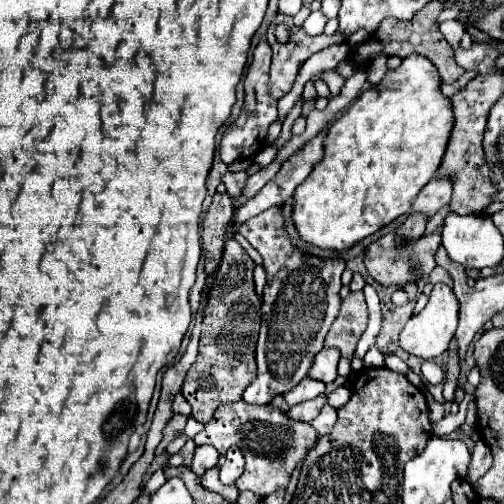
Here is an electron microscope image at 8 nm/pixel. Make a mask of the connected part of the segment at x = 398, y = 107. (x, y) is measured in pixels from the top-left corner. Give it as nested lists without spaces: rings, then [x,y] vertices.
[[[412,54],[402,60],[398,70],[388,70],[378,86],[362,92],[350,108],[330,124],[324,136],[322,160],[294,190],[292,222],[300,240],[322,250],[346,252],[398,216],[408,214],[416,194],[432,180],[442,162],[452,118],[448,98],[440,94],[440,76],[428,58]]]

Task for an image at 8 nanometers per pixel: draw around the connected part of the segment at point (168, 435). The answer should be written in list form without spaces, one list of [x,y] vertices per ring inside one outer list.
[[[174,414],[174,418],[168,422],[168,426],[164,428],[164,438],[162,438],[162,442],[158,444],[158,448],[156,448],[156,454],[164,454],[166,452],[166,448],[168,448],[168,444],[178,436],[178,434],[182,434],[184,432],[184,426],[186,426],[186,416],[180,416],[180,414]]]

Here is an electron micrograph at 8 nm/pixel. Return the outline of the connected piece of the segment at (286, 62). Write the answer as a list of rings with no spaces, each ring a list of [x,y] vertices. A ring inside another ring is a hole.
[[[278,14],[274,22],[268,26],[268,44],[272,48],[272,68],[270,68],[270,94],[274,98],[282,98],[292,90],[292,84],[296,80],[296,70],[300,64],[310,58],[314,52],[336,44],[336,32],[332,36],[310,36],[304,32],[302,26],[294,26],[292,18],[286,14]],[[284,22],[290,26],[292,34],[286,44],[278,44],[274,38],[274,28]]]

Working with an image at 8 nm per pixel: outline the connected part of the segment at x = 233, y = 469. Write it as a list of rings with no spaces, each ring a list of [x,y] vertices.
[[[230,448],[230,452],[226,452],[226,462],[220,468],[220,482],[234,484],[242,472],[244,472],[244,456],[238,448]]]

